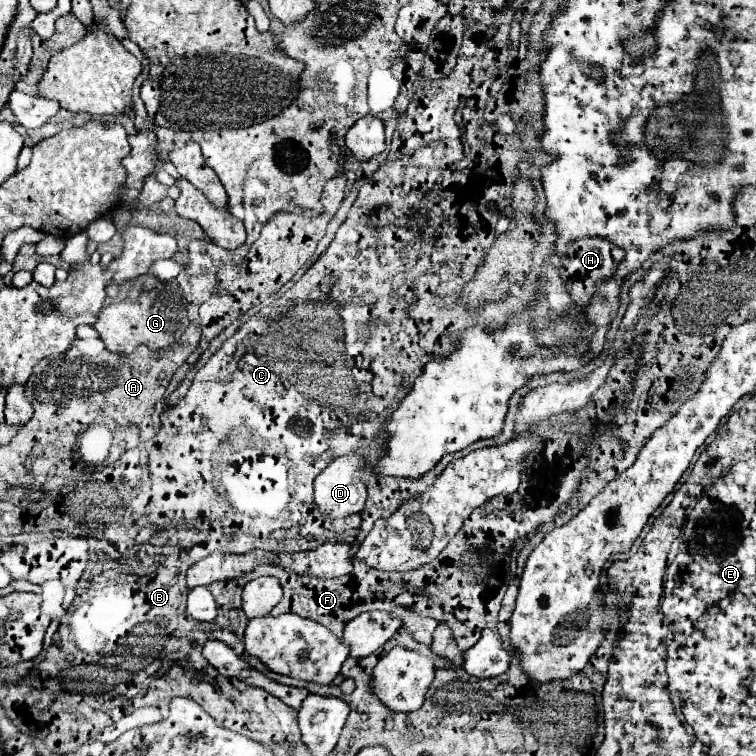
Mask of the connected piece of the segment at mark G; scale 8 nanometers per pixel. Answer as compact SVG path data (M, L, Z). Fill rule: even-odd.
M164 284L160 290L154 288L150 292L142 292L140 300L134 304L130 300L122 300L102 308L94 328L110 352L130 354L140 344L148 346L150 350L162 350L172 346L188 328L186 300L176 284Z

